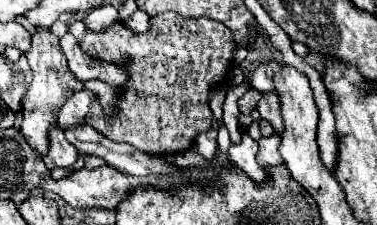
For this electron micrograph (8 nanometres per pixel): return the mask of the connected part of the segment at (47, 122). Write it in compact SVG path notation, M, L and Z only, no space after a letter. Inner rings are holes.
M35 29L31 35L31 49L25 53L29 67L33 71L33 81L29 85L29 91L23 97L23 123L21 133L27 139L27 143L39 151L41 155L47 153L47 131L51 125L57 123L57 113L61 105L77 91L83 89L83 83L69 71L67 59L59 47L59 37L51 33L51 29Z

